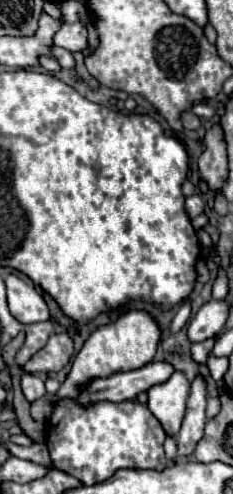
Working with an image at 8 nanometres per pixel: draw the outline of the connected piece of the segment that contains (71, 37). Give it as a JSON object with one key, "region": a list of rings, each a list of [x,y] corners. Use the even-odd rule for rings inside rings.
{"region":[[[81,22],[63,24],[55,34],[53,44],[69,52],[83,52],[87,48],[87,28]]]}

